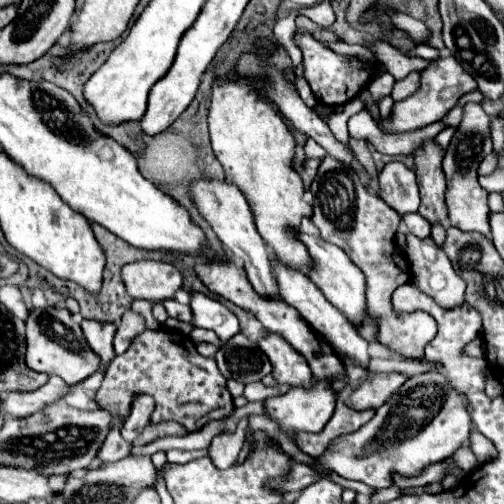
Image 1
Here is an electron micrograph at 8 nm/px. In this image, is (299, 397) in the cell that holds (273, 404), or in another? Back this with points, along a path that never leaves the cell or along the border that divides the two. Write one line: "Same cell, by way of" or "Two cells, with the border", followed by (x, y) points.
Same cell, by way of (286, 401)

